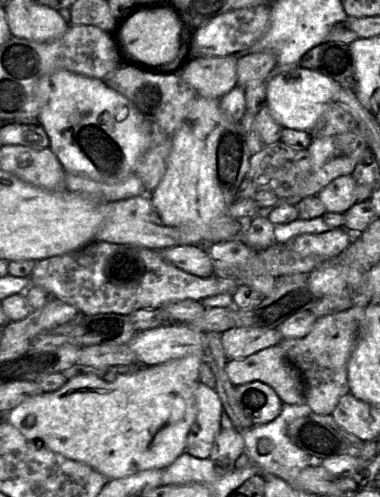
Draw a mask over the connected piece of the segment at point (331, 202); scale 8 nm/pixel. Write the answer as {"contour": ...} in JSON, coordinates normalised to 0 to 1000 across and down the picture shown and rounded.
{"contour":[[[926,352],[895,354],[855,374],[834,394],[861,427],[908,429],[939,408],[939,374]]]}

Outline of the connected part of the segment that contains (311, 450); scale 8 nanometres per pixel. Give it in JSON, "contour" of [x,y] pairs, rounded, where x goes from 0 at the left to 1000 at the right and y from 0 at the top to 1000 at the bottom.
{"contour":[[[818,829],[755,855],[761,883],[826,924],[924,915],[942,918],[958,887],[892,857],[871,835]]]}

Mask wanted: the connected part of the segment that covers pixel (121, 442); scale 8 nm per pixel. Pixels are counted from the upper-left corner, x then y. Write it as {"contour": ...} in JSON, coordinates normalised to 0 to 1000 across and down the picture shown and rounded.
{"contour":[[[503,712],[405,736],[366,734],[368,740],[355,748],[345,753],[308,755],[295,767],[279,767],[268,761],[266,753],[239,746],[234,751],[179,763],[179,767],[147,787],[118,789],[71,803],[42,821],[13,833],[13,845],[47,863],[79,887],[108,887],[118,901],[161,913],[187,926],[234,936],[274,956],[284,966],[337,960],[379,946],[434,944],[445,940],[482,909],[487,909],[492,877],[518,835],[513,781],[518,771],[526,769],[524,740],[532,730],[529,712]]]}

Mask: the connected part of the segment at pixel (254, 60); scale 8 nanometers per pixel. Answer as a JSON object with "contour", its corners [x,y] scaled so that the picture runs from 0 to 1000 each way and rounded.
{"contour":[[[676,105],[629,117],[621,131],[624,173],[645,179],[700,165],[726,129],[726,115],[713,105]]]}

